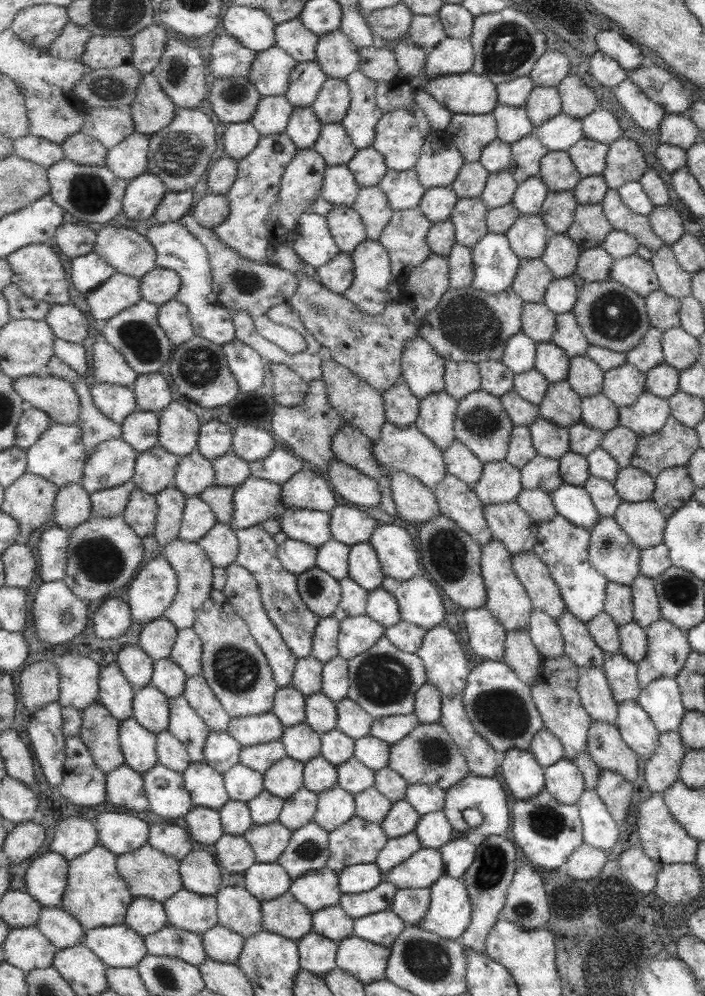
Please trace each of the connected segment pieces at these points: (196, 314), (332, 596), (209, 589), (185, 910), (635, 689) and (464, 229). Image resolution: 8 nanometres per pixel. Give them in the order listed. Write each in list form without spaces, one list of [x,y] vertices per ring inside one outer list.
[[[180,221],[153,226],[151,230],[147,230],[145,235],[157,251],[158,266],[174,270],[180,274],[183,283],[176,299],[188,306],[196,335],[219,345],[233,342],[236,339],[233,311],[222,304],[214,291],[212,264],[205,246]]]
[[[313,568],[298,576],[301,598],[320,617],[331,617],[339,608],[342,586],[336,577],[321,568]]]
[[[181,538],[174,540],[162,548],[161,554],[173,565],[173,569],[177,571],[178,579],[180,580],[176,600],[172,606],[164,612],[164,617],[172,620],[173,624],[176,624],[179,630],[191,628],[197,621],[198,612],[204,607],[204,604],[214,591],[213,568],[215,568],[215,566],[211,559],[209,559],[209,554],[199,543],[183,540]]]
[[[183,888],[163,904],[168,912],[169,924],[176,928],[202,936],[220,925],[215,895],[201,895]]]
[[[607,653],[604,671],[608,676],[617,703],[637,701],[642,688],[638,676],[638,665],[623,653]]]
[[[481,197],[460,198],[450,216],[456,228],[457,243],[473,249],[483,236],[489,234],[489,211],[490,208]]]

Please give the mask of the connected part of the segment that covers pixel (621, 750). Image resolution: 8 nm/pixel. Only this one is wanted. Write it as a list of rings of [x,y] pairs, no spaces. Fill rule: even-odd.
[[[593,720],[588,732],[588,751],[601,769],[613,769],[631,782],[637,780],[639,754],[623,740],[617,725]]]

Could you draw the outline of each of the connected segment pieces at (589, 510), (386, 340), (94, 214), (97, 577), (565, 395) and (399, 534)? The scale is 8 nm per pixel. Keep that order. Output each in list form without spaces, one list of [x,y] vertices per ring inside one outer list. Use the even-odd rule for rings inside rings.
[[[563,482],[563,485],[550,495],[558,514],[573,524],[592,529],[600,522],[601,514],[584,487]]]
[[[287,245],[269,248],[267,262],[296,274],[298,290],[288,303],[301,313],[304,325],[324,347],[331,350],[336,362],[364,378],[381,393],[400,382],[403,378],[403,353],[408,342],[416,338],[420,330],[419,318],[411,305],[392,300],[380,315],[366,313],[344,294],[327,288],[319,277],[306,274],[302,270],[303,260],[293,247]]]
[[[65,157],[48,168],[52,184],[50,195],[77,220],[89,223],[109,222],[124,210],[124,196],[131,180],[121,178],[106,165],[82,165]]]
[[[90,517],[87,522],[71,530],[68,550],[68,575],[64,581],[83,600],[90,600],[95,606],[103,602],[111,592],[129,584],[145,560],[143,540],[124,519],[116,517]]]
[[[569,381],[551,382],[548,394],[540,404],[540,416],[552,421],[556,425],[571,428],[582,421],[582,396],[569,384]]]
[[[394,523],[379,525],[369,541],[381,558],[385,577],[404,581],[427,572],[419,562],[415,540],[405,526],[399,528]]]

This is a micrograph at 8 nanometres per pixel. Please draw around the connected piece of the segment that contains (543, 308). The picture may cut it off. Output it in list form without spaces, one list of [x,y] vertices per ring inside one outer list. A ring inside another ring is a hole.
[[[526,302],[522,312],[522,331],[538,343],[552,342],[557,330],[557,313],[544,302]]]

